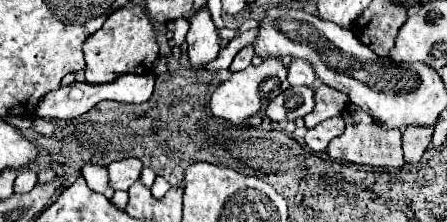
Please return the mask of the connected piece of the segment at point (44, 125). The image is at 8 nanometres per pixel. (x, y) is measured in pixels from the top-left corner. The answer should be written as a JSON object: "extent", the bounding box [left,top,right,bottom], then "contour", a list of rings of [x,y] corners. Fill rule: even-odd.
{"extent":[32,115,57,140],"contour":[[[34,115],[33,117],[34,117],[34,123],[32,124],[32,128],[34,130],[36,130],[37,132],[47,137],[57,140],[57,137],[55,136],[55,133],[54,133],[54,127],[51,124],[51,122],[41,117],[36,117],[36,115]]]}

